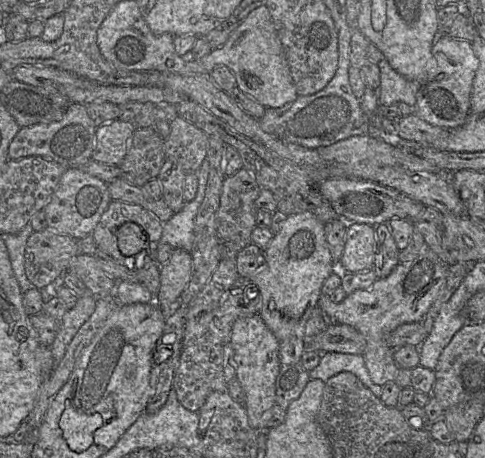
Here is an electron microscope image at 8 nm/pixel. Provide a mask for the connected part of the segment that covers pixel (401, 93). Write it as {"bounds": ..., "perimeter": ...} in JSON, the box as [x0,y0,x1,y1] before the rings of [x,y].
{"bounds":[378,58,420,108],"perimeter":[[[384,58],[378,63],[380,69],[380,92],[379,106],[380,108],[407,103],[413,107],[416,104],[416,94],[420,87],[419,82],[408,80],[404,76],[396,72]]]}

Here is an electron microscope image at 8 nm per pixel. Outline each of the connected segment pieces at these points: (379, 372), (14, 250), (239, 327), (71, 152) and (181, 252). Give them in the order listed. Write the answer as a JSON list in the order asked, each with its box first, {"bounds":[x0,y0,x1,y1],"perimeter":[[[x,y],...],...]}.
[{"bounds":[318,245,448,385],"perimeter":[[[426,245],[415,259],[399,263],[387,277],[377,278],[368,289],[346,295],[339,303],[332,302],[326,294],[320,294],[318,306],[334,324],[349,325],[365,338],[366,348],[362,356],[376,385],[395,381],[399,370],[393,358],[395,349],[386,344],[386,336],[402,324],[421,322],[445,284],[448,266]]]},{"bounds":[1,223,33,294],"perimeter":[[[28,223],[16,234],[1,234],[9,253],[13,273],[23,294],[33,287],[25,274],[24,266],[26,242],[33,232],[32,226]]]},{"bounds":[230,314,281,431],"perimeter":[[[256,314],[234,322],[230,343],[234,350],[236,378],[245,393],[244,406],[249,423],[256,431],[268,431],[271,408],[276,404],[276,379],[281,365],[278,341],[260,315]]]},{"bounds":[8,102,96,166],"perimeter":[[[71,102],[63,116],[56,121],[20,127],[9,144],[8,158],[17,160],[28,156],[40,156],[64,166],[82,165],[91,159],[96,129],[87,105]]]},{"bounds":[155,248,192,319],"perimeter":[[[182,248],[174,249],[169,260],[160,266],[160,288],[155,304],[168,319],[181,306],[181,294],[192,275],[192,256]]]}]

